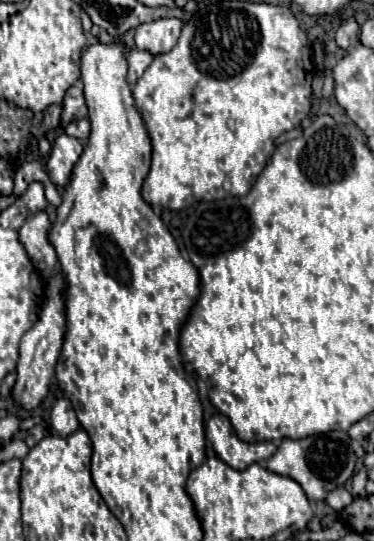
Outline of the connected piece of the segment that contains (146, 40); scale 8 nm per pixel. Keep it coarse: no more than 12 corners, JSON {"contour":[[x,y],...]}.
{"contour":[[179,18],[135,28],[139,50],[169,52],[181,34]]}

